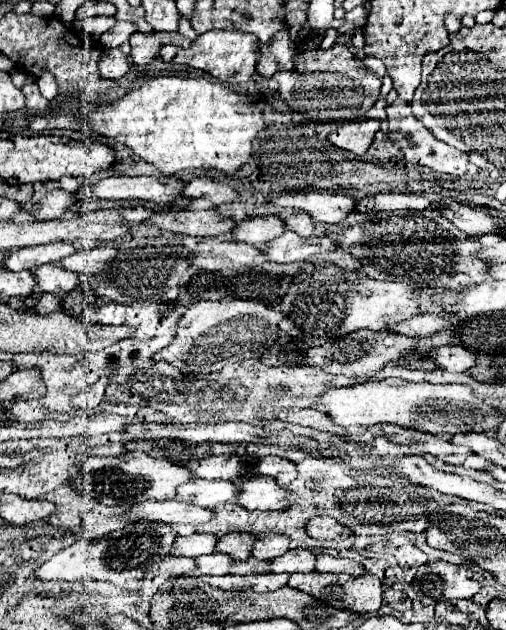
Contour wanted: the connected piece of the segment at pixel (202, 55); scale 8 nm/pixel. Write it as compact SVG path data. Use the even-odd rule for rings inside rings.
M211 30L211 32L197 36L197 40L193 42L191 48L183 50L177 46L163 46L159 56L165 62L175 62L181 66L203 70L203 72L211 74L213 78L217 78L219 82L241 84L241 82L247 82L255 74L255 66L259 60L257 50L259 50L257 36L241 34L241 32L215 32L215 30Z

